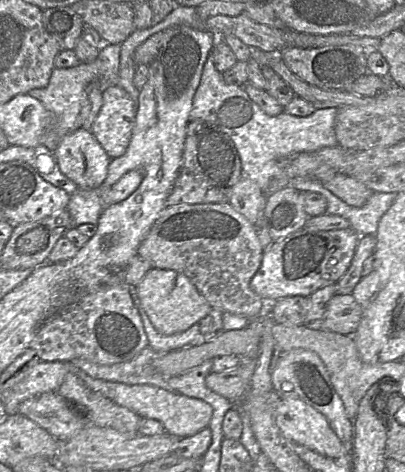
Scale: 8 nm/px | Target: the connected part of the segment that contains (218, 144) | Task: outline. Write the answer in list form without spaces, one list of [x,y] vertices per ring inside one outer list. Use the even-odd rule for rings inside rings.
[[[195,119],[187,126],[182,164],[166,206],[228,202],[233,186],[241,178],[241,160],[232,139],[217,126]]]

